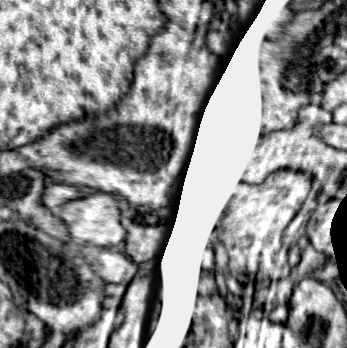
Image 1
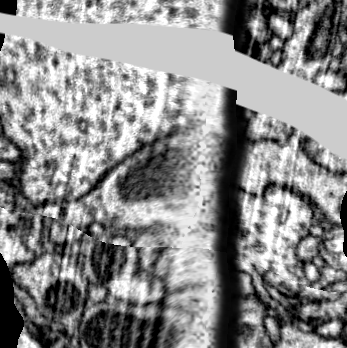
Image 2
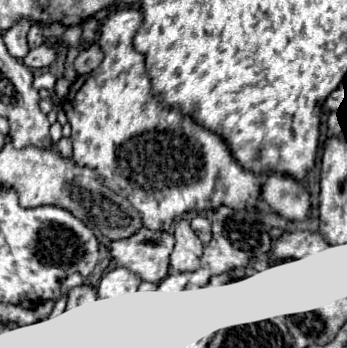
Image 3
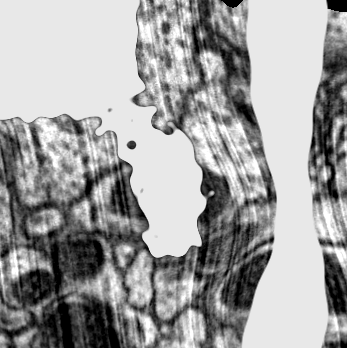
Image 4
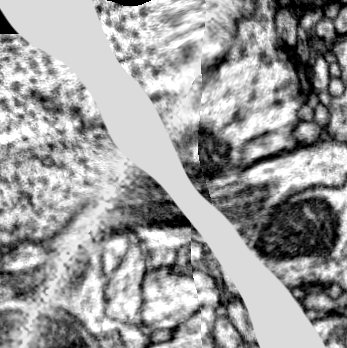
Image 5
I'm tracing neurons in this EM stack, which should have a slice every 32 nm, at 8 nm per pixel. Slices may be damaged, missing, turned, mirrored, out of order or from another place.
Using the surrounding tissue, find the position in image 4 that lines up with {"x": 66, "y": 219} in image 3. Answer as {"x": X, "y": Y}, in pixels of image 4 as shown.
{"x": 258, "y": 252}

